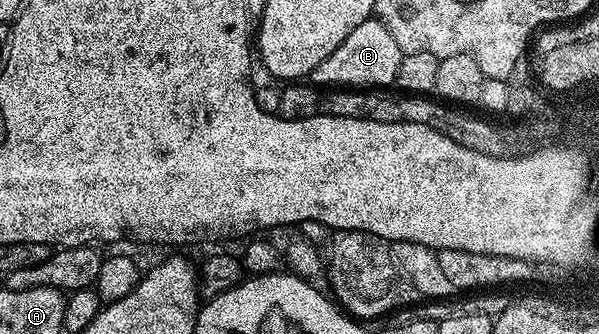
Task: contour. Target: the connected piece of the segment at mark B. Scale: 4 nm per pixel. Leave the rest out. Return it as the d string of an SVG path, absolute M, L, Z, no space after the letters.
M372 18L361 22L361 26L357 26L357 30L353 30L353 34L349 34L349 38L345 38L345 42L341 42L341 46L337 46L325 62L321 62L321 66L312 70L309 80L315 86L331 84L327 86L346 86L351 90L371 90L379 86L375 84L391 86L397 78L397 69L401 67L404 55L401 46L397 46L397 38L385 30L380 20Z

